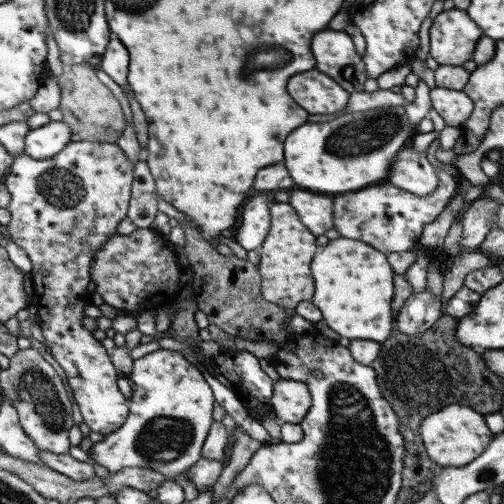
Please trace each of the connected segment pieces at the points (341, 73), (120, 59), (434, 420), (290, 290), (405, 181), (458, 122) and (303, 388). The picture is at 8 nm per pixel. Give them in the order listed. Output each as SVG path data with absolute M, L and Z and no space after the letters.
M318 32L312 40L312 54L316 56L316 68L336 80L349 94L364 91L366 65L346 32Z
M115 35L108 43L106 52L103 54L101 63L97 68L104 70L124 90L126 97L132 95L128 82L126 82L126 76L128 76L128 50L118 42Z
M452 404L446 408L443 406L438 412L430 413L420 426L420 436L430 460L440 466L461 467L478 458L492 440L492 432L488 430L484 418L485 415L478 414L476 409L460 404Z
M289 202L272 203L270 217L271 226L260 247L260 263L257 265L261 276L261 293L267 301L292 310L299 302L310 300L314 294L310 262L320 248L316 245L316 235L308 232Z
M410 138L408 144L396 155L386 181L420 197L432 194L439 187L440 179L426 159L426 154L416 153L414 142Z
M436 87L430 90L430 99L434 111L444 119L446 125L451 127L460 128L473 112L473 101L458 90Z
M280 378L273 383L272 406L276 418L300 425L313 403L308 385Z

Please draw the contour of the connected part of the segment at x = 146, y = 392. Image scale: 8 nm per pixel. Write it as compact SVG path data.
M162 348L134 361L128 376L132 384L132 396L127 399L129 413L126 422L114 433L105 435L102 441L92 445L88 452L89 462L93 460L101 464L109 474L129 466L157 470L164 476L176 476L181 472L187 472L201 459L203 444L213 423L212 408L214 408L215 399L210 385L206 383L200 371L196 365L190 363L178 352Z

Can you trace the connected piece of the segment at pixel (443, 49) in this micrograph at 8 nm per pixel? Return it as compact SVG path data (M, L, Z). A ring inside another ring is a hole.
M450 9L439 13L429 30L430 57L439 65L460 66L473 60L477 42L484 31L468 18L465 10Z

